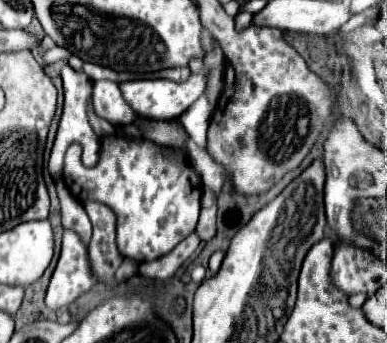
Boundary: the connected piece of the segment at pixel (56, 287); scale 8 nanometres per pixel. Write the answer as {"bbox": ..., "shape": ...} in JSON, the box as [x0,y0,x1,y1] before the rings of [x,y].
{"bbox":[47,230,99,310],"shape":[[[65,230],[63,234],[63,246],[61,256],[57,262],[57,268],[53,272],[51,284],[47,288],[47,306],[51,310],[57,310],[65,304],[71,304],[75,298],[91,290],[99,280],[91,274],[87,248],[79,240],[79,236],[71,230]]]}

